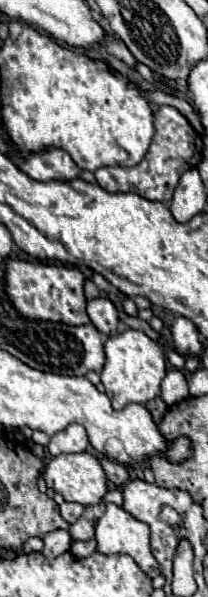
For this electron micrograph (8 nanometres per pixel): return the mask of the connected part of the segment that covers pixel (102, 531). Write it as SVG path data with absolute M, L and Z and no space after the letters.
M107 504L107 512L97 522L97 550L101 554L129 554L137 566L151 578L161 574L149 544L149 526L135 520L117 504Z

